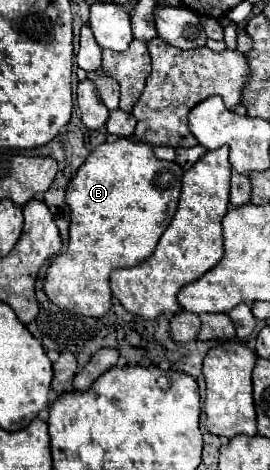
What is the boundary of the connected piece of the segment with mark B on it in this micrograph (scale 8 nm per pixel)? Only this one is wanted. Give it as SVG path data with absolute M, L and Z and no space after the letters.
M117 138L113 142L99 144L77 170L67 188L67 204L71 208L71 230L67 252L55 256L53 264L45 276L45 294L59 308L101 318L111 308L111 288L109 276L119 268L133 268L145 262L167 226L173 220L173 214L179 204L183 168L177 162L159 160L153 154L153 146L147 142L137 142L135 138Z

